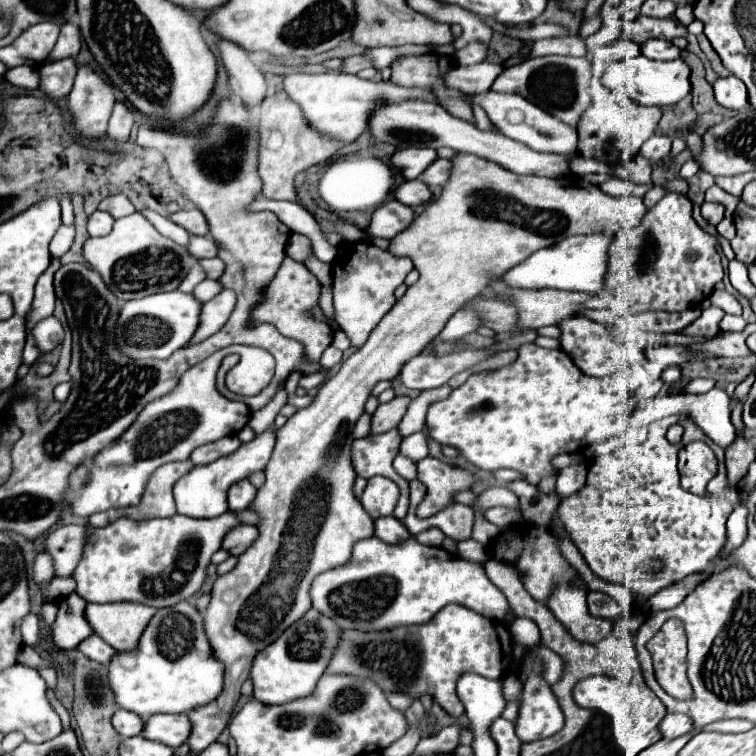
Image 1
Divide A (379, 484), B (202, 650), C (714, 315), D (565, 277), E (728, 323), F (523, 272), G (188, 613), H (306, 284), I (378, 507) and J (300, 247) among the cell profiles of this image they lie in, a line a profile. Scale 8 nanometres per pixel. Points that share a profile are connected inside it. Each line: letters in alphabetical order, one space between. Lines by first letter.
A I
B G
C
D F
E
H
J

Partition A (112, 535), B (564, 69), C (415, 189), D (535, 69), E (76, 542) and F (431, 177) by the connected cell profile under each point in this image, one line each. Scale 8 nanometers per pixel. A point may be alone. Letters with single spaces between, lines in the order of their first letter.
A
B D
C
E
F

